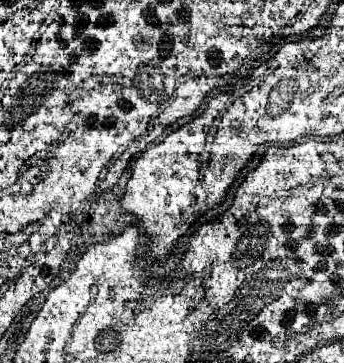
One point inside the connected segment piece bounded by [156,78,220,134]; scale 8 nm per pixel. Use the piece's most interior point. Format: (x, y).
(187, 98)

